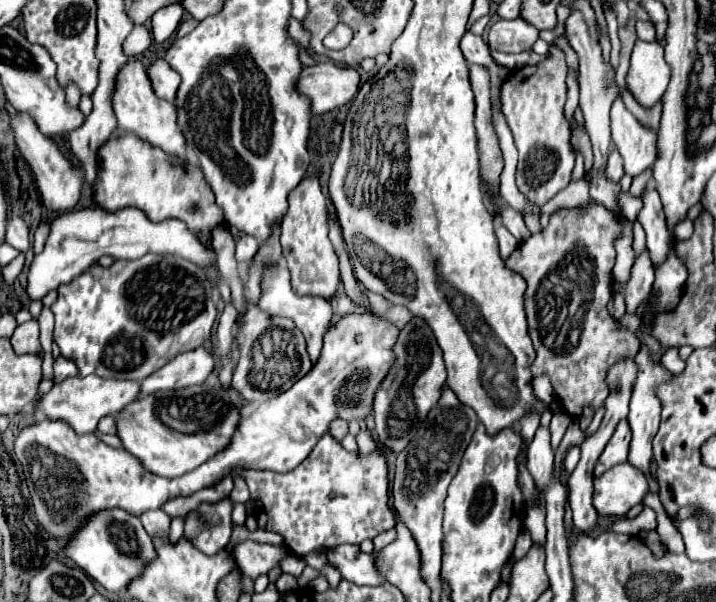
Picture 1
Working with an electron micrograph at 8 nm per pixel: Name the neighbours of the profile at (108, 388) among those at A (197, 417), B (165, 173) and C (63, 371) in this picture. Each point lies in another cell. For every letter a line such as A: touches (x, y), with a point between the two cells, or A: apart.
A: touches (126, 405)
B: apart
C: touches (66, 378)

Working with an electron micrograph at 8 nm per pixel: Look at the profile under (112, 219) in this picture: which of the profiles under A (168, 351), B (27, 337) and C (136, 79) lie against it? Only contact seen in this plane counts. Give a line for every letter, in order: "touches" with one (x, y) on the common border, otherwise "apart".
A: touches (164, 253)
B: apart
C: apart

